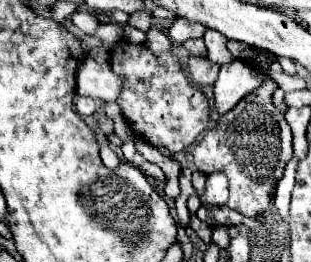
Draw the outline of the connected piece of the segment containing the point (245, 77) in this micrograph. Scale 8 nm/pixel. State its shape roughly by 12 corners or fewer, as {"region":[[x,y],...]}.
{"region":[[245,59],[221,67],[213,85],[217,113],[233,109],[259,85]]}

